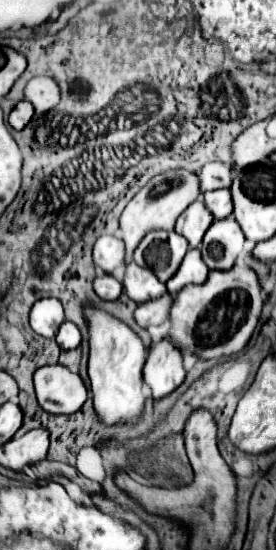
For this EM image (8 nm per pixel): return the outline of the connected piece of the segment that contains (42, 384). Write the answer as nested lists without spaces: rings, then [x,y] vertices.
[[[42,366],[34,372],[34,386],[40,406],[50,414],[72,414],[82,408],[82,404],[88,398],[88,390],[80,378],[80,374],[70,372],[66,366]]]

